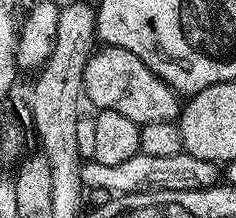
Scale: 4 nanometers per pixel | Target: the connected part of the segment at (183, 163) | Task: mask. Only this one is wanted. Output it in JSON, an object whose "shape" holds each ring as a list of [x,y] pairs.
{"shape":[[[135,154],[130,160],[122,160],[122,164],[98,164],[95,160],[84,160],[80,164],[80,185],[92,189],[106,189],[112,196],[122,194],[145,194],[151,190],[166,192],[190,192],[206,190],[217,185],[215,169],[209,163],[198,160],[198,156],[179,154],[178,156],[146,156]]]}

